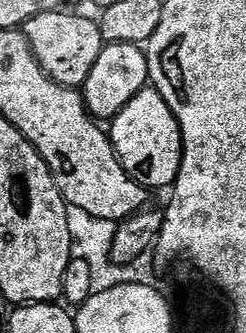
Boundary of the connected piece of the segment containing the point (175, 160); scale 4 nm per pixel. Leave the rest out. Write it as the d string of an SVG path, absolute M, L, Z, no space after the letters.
M153 87L141 89L136 99L112 118L111 125L114 126L110 129L109 144L134 182L147 191L166 189L177 182L182 162L182 132L168 103Z

